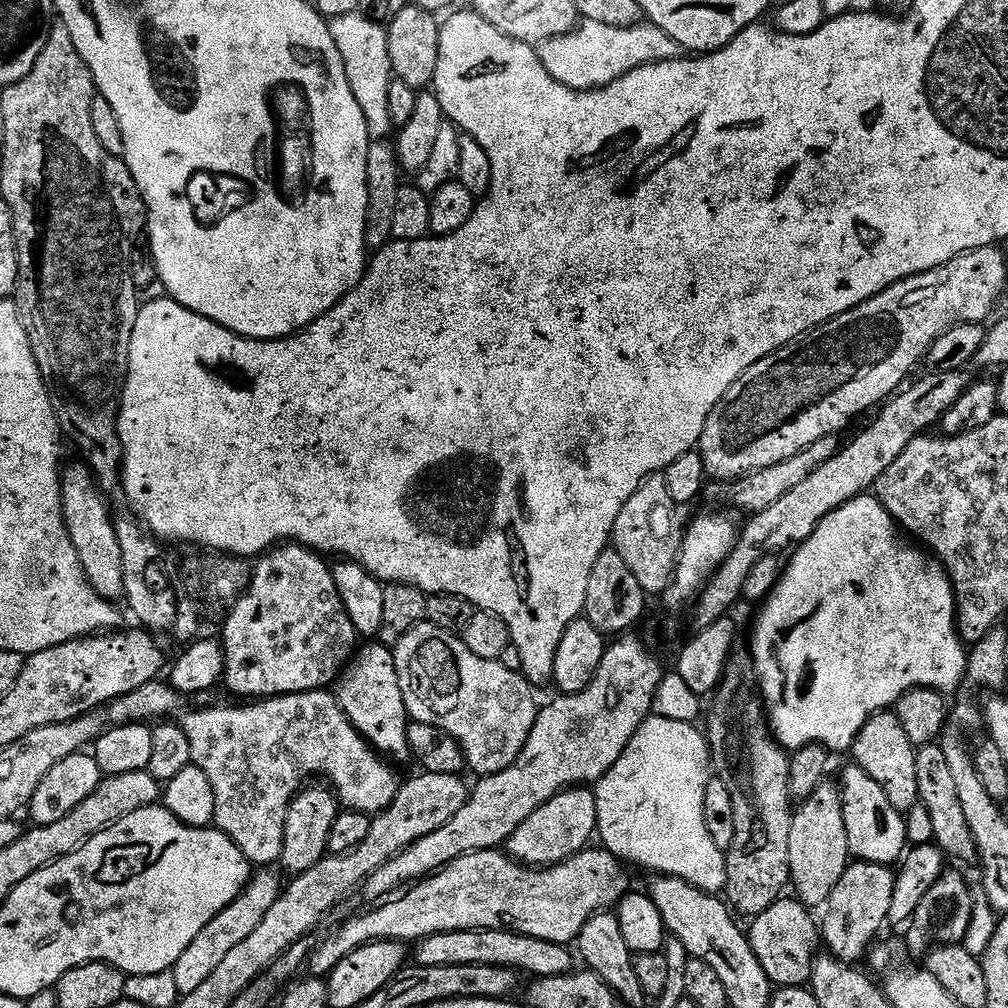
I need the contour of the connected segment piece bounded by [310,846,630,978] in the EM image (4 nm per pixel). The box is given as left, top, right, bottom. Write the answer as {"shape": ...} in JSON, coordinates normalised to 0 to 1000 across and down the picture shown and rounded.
{"shape":[[[584,839],[564,853],[547,859],[518,857],[500,843],[467,845],[410,876],[400,887],[370,900],[370,905],[347,910],[314,940],[313,938],[308,964],[324,969],[343,946],[372,933],[416,935],[423,929],[450,923],[500,921],[563,938],[574,930],[586,909],[610,902],[624,887],[622,863],[615,850],[597,839]]]}

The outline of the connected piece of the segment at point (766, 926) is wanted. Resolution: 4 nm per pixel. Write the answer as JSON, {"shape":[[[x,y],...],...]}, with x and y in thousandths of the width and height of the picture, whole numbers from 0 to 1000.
{"shape":[[[790,891],[782,892],[769,893],[764,900],[756,903],[756,907],[745,914],[746,921],[743,920],[741,926],[746,941],[752,946],[752,952],[756,954],[756,960],[766,971],[767,977],[793,980],[805,973],[815,940],[815,921],[811,910],[810,913],[806,910],[809,908],[801,897],[795,897]]]}

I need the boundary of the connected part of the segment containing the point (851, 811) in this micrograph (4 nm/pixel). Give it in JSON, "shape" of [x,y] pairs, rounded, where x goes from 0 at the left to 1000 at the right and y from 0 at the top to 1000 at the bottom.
{"shape":[[[848,760],[839,762],[836,763],[838,766],[835,789],[842,846],[850,854],[858,853],[868,857],[885,859],[896,854],[903,837],[898,807],[887,804],[887,800],[883,800],[883,792],[879,792],[875,780],[871,780],[871,776],[867,776],[867,772],[859,768],[859,764]]]}

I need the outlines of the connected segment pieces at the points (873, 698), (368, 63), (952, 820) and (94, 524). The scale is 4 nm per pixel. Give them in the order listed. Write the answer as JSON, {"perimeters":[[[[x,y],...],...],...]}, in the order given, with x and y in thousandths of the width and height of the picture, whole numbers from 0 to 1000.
{"perimeters":[[[[868,491],[849,492],[817,513],[815,519],[808,526],[808,530],[804,530],[804,534],[785,549],[786,557],[783,560],[781,557],[770,583],[763,589],[761,595],[753,600],[754,608],[750,611],[750,624],[746,627],[746,655],[750,658],[750,671],[754,674],[752,687],[760,703],[762,721],[766,723],[766,729],[770,731],[775,742],[789,744],[798,742],[801,738],[818,738],[825,746],[840,747],[851,732],[855,720],[859,720],[861,713],[871,709],[872,706],[884,703],[903,685],[925,683],[929,687],[944,688],[952,678],[954,680],[957,678],[960,670],[961,644],[953,635],[950,626],[948,584],[944,581],[944,574],[928,552],[922,550],[916,543],[900,538],[905,539],[898,535],[889,517]]],[[[356,11],[342,16],[328,17],[327,27],[331,46],[335,46],[335,54],[339,54],[339,65],[343,65],[343,77],[347,77],[347,89],[351,89],[351,97],[355,97],[355,105],[359,105],[363,113],[366,136],[384,136],[386,134],[384,131],[387,131],[385,106],[383,105],[385,93],[381,89],[369,91],[369,79],[385,81],[390,78],[384,27]]],[[[932,737],[920,738],[917,742],[909,743],[911,756],[911,784],[913,798],[922,804],[927,817],[927,836],[937,844],[938,850],[948,853],[967,854],[970,849],[966,827],[962,815],[958,813],[958,807],[954,804],[954,795],[950,792],[950,780],[946,776],[946,768],[942,768],[940,746],[933,743]]],[[[86,459],[71,460],[63,465],[60,493],[63,507],[63,520],[67,523],[69,538],[77,546],[81,565],[93,581],[93,585],[103,595],[119,597],[125,591],[125,553],[117,538],[115,516],[107,509],[104,489],[99,487],[94,471]]]]}

